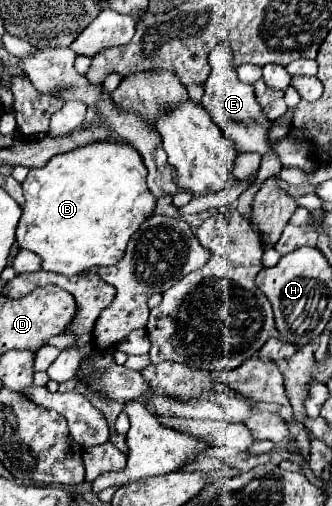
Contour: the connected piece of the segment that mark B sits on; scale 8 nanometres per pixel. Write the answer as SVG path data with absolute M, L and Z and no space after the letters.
M96 141L92 145L78 147L76 151L54 155L46 167L30 169L22 183L26 207L16 229L18 245L40 255L44 271L62 275L118 263L124 257L128 239L156 209L156 197L148 191L146 175L148 169L144 167L140 153L126 141Z

